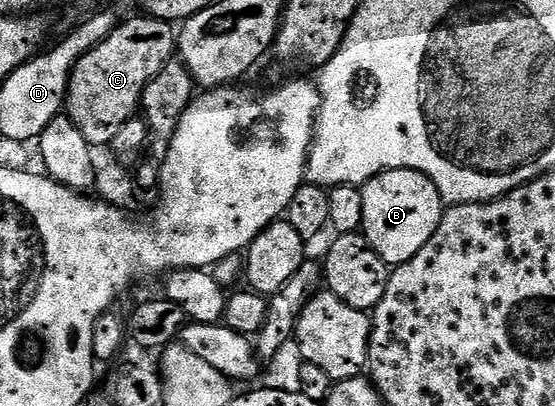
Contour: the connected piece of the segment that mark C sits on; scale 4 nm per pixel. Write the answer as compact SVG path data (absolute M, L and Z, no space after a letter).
M151 16L139 17L129 22L121 21L113 34L86 52L72 69L66 117L75 124L78 132L82 132L82 136L86 136L93 148L107 147L114 136L118 136L122 124L137 117L146 84L150 84L150 80L154 80L154 76L158 76L177 53L178 34L173 23Z

